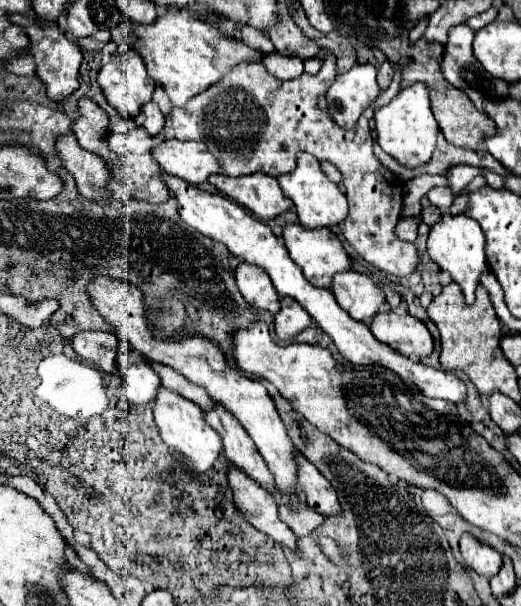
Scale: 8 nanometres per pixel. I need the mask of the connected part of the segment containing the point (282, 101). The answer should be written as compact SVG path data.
M327 56L317 76L303 72L293 80L279 80L267 72L263 62L237 64L237 68L231 68L213 88L193 96L185 108L171 110L169 118L175 138L203 142L209 152L221 160L223 174L233 178L253 172L277 178L293 172L297 152L309 152L319 162L331 162L343 174L343 186L347 190L349 216L343 222L347 242L379 270L399 278L409 276L417 268L417 248L395 236L405 182L383 168L373 154L369 130L373 108L367 108L349 130L333 124L331 118L317 108L317 96L325 94L337 76L335 68L335 58Z

